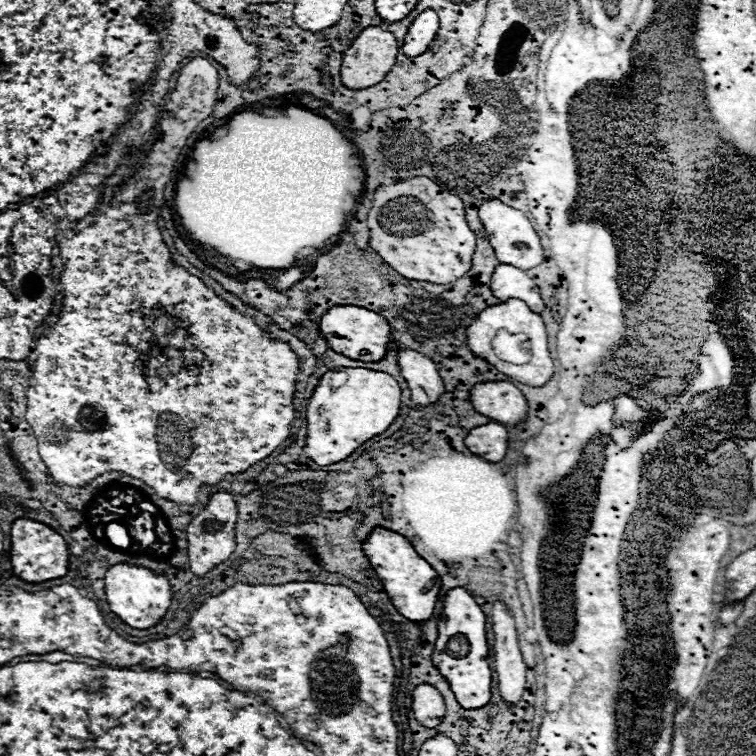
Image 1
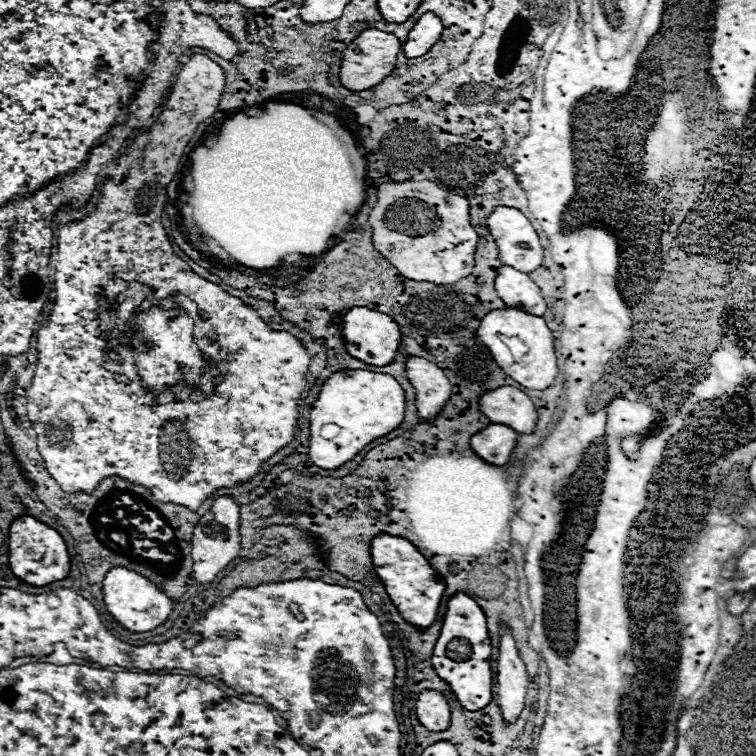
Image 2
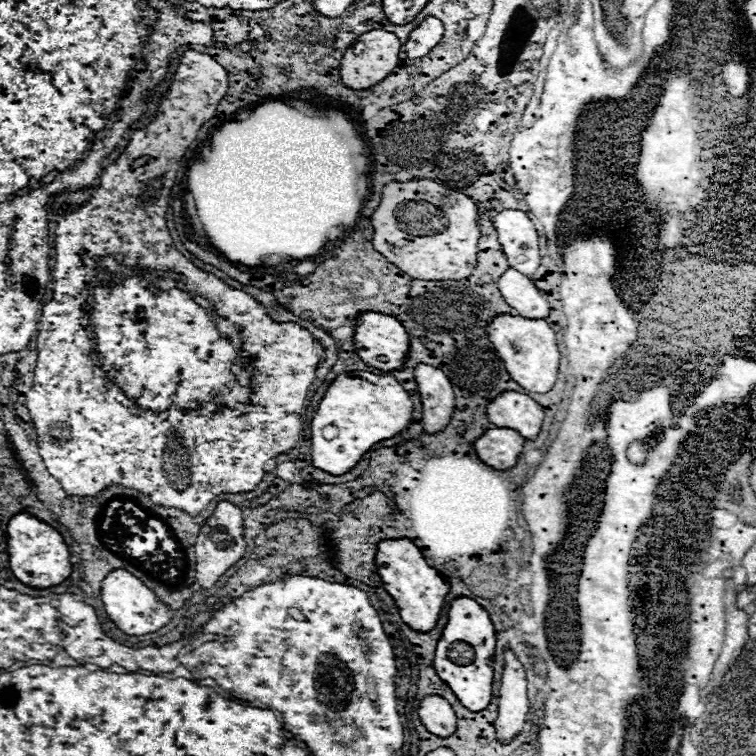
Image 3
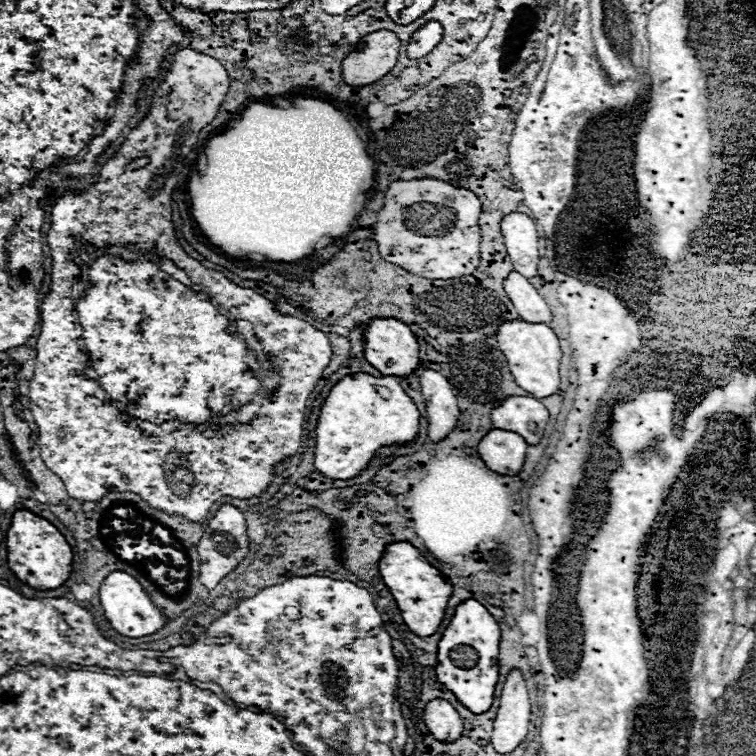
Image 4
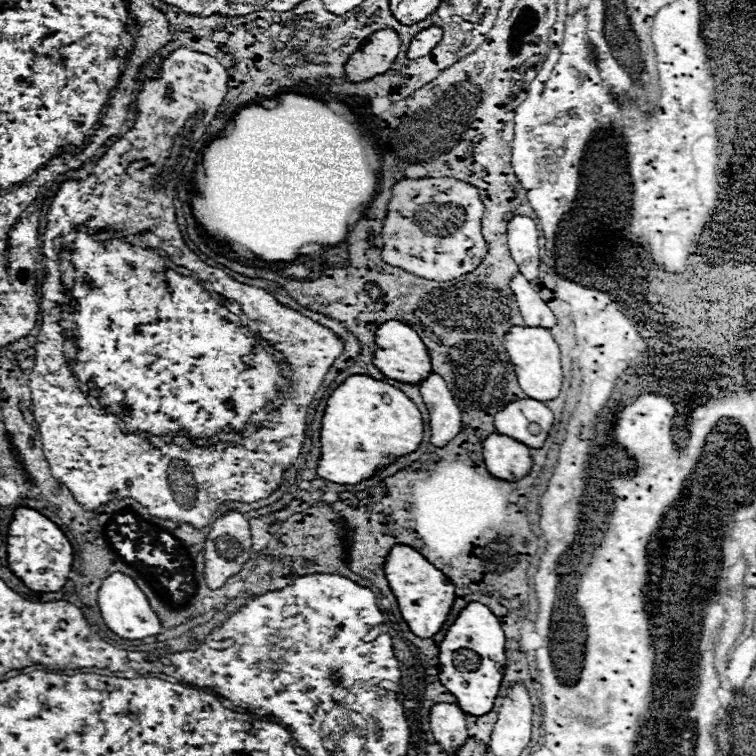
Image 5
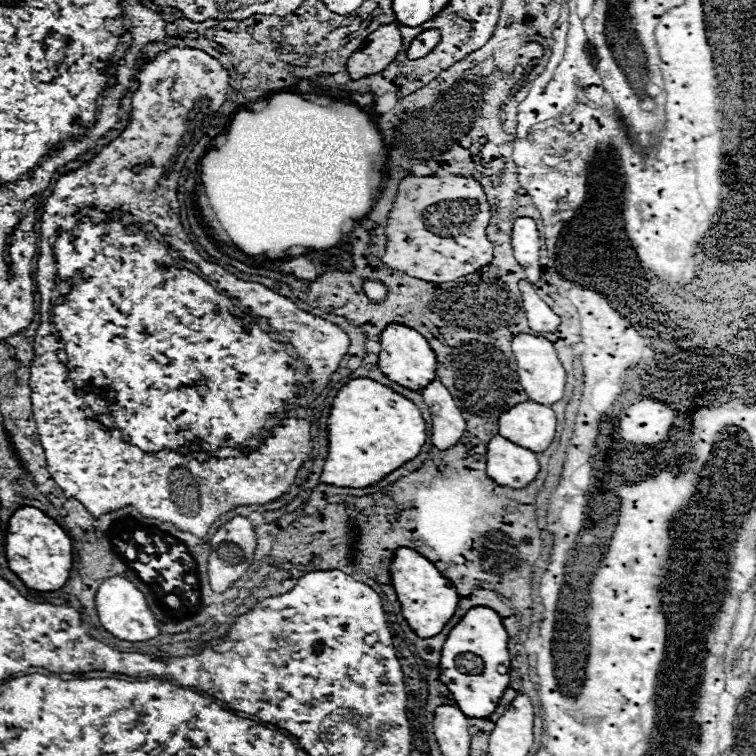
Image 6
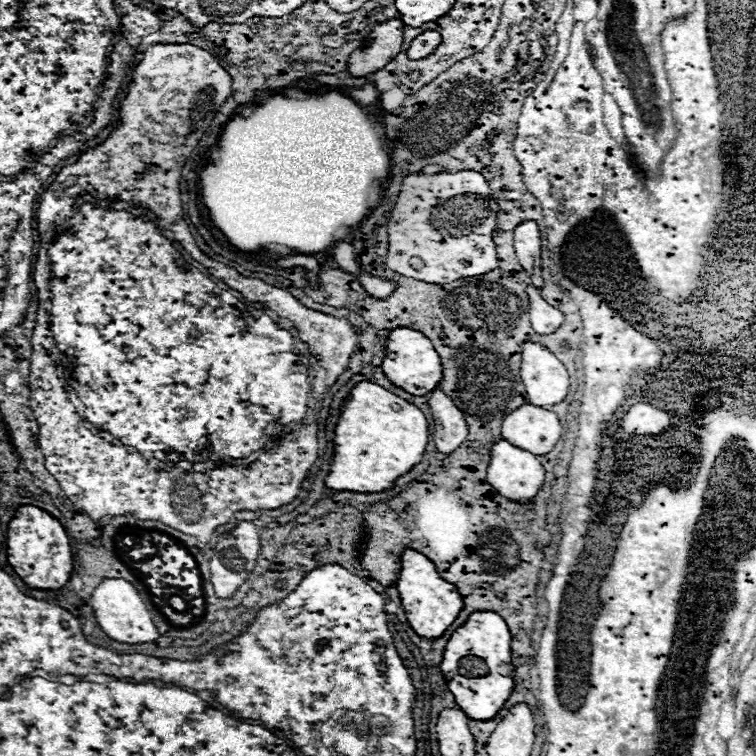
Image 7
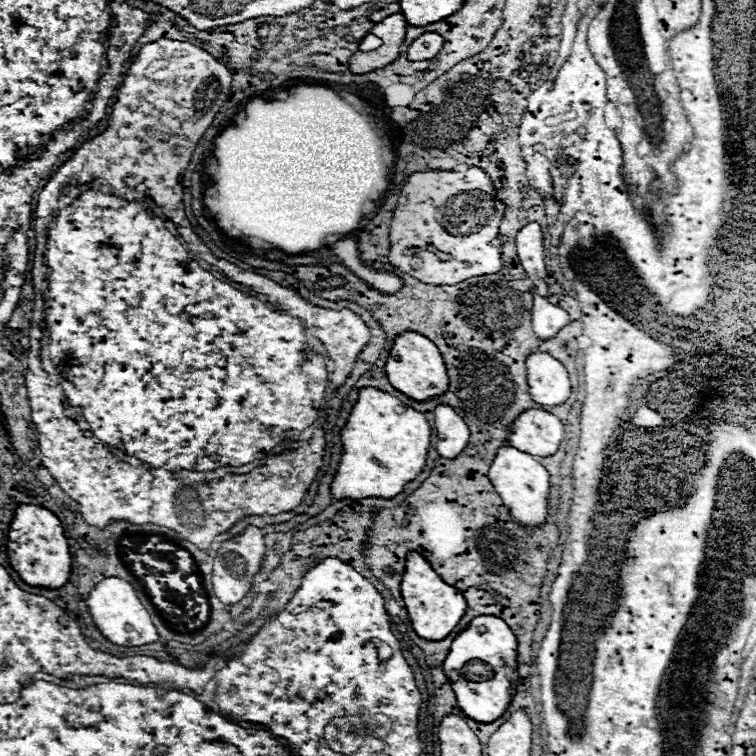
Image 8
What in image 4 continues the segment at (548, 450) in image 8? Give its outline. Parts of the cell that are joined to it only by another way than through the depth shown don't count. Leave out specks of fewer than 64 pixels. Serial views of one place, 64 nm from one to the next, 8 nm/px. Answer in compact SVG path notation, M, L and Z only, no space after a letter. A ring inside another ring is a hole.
M508 396L490 414L494 428L516 432L528 444L540 442L548 416L544 404L532 396Z

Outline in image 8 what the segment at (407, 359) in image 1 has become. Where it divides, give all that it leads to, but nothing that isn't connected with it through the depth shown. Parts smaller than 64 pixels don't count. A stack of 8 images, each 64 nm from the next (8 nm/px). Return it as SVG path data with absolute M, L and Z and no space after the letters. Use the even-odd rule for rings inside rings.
M438 404L434 408L434 426L436 426L436 450L442 458L454 458L464 450L470 438L466 422L452 410L448 404Z

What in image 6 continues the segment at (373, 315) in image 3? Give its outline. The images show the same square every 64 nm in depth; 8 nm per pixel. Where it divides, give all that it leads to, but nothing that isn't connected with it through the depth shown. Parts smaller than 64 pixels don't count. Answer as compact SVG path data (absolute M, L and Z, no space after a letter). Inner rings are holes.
M388 324L382 334L380 334L380 346L382 350L378 352L378 368L384 372L384 376L400 386L406 386L406 388L412 388L412 390L422 390L426 384L430 384L434 378L436 378L436 356L432 352L432 348L428 346L426 338L422 334L418 334L416 330L404 326L404 324Z

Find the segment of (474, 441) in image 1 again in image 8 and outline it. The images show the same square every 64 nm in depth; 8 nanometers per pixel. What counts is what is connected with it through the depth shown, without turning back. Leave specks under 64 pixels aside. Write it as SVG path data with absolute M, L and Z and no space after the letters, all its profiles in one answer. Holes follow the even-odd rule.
M502 446L500 452L496 452L496 458L492 460L488 478L494 490L504 500L504 504L510 508L510 514L514 520L518 520L520 524L528 524L528 526L540 526L546 522L550 474L532 454L520 452L512 446Z

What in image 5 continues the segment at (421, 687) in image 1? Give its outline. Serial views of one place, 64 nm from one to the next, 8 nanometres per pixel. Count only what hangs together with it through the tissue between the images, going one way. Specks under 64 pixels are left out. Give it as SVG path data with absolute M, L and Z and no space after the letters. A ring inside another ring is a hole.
M440 702L430 708L430 730L444 750L456 750L468 738L466 716L456 704Z

